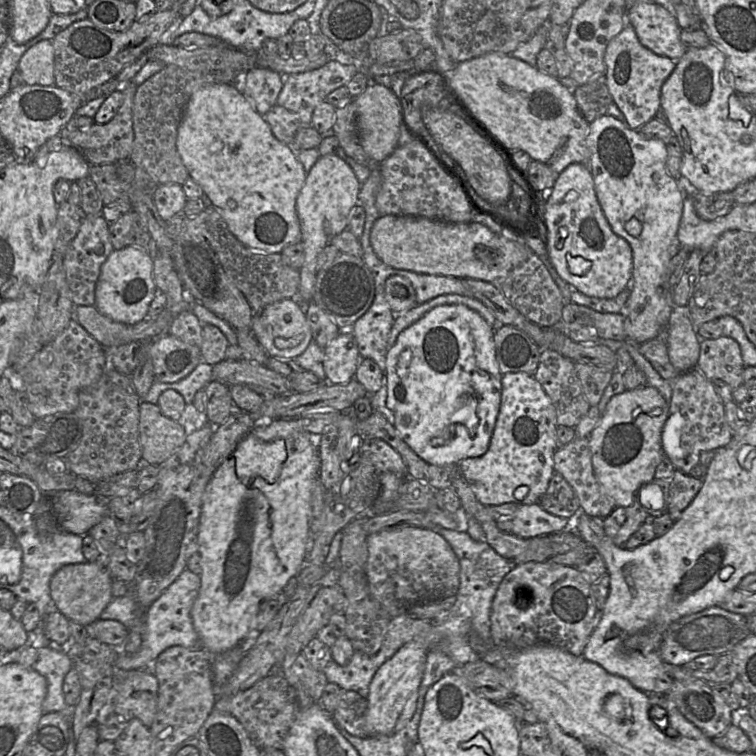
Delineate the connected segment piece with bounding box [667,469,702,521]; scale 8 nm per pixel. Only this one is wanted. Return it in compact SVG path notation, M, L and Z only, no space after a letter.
M676 469L670 480L667 512L676 521L702 487L702 480Z

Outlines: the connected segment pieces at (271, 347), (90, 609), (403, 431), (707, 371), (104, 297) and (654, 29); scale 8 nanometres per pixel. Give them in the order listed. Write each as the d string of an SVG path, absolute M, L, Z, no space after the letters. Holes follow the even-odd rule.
M297 298L282 299L267 305L253 321L252 335L269 357L294 359L308 347L312 333L303 304Z
M101 563L67 564L57 570L50 581L50 596L54 605L69 621L87 626L100 618L112 600L112 582Z
M463 304L439 305L398 335L386 354L387 398L391 423L424 461L434 465L458 465L466 458L480 457L489 448L500 409L502 374L495 352L495 329L475 310ZM410 349L412 359L404 375L398 374L400 353Z
M731 337L700 339L700 353L697 365L707 379L721 379L732 390L744 383L745 368L738 342Z
M127 246L113 249L102 264L96 283L94 306L97 310L112 320L127 325L140 322L146 316L156 291L153 262L147 250L143 248Z
M640 2L627 9L627 24L631 25L640 43L659 56L678 61L687 47L681 41L682 29L663 4Z

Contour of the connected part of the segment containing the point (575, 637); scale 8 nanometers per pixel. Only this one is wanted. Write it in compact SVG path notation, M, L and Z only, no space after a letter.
M526 562L504 577L494 596L490 613L491 645L516 649L551 645L581 656L599 622L599 611L591 595L590 583L573 566Z

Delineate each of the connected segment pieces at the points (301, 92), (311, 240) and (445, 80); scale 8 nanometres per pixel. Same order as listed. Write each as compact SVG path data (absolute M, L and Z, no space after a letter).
M331 60L317 69L285 75L276 104L296 113L302 126L310 126L316 106L358 72L358 63L344 65Z
M335 154L320 156L307 173L305 183L296 199L296 212L301 227L301 242L305 258L299 269L299 298L303 303L312 301L316 283L316 264L319 254L331 239L345 230L353 207L359 203L361 184L350 165Z
M499 52L462 61L452 71L442 75L441 85L445 92L470 109L510 150L523 150L533 160L547 164L557 173L561 173L573 163L588 163L586 136L590 123L579 111L574 94L560 83L559 78L549 76L522 60Z

